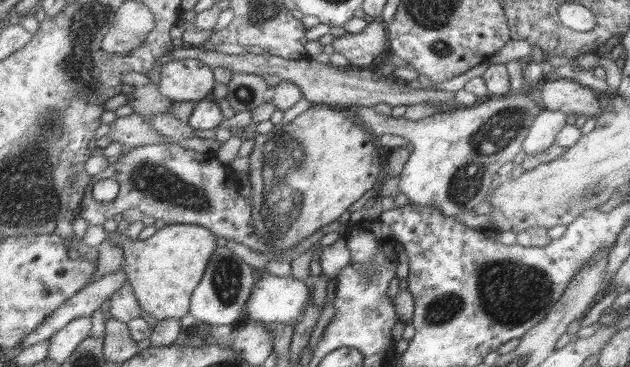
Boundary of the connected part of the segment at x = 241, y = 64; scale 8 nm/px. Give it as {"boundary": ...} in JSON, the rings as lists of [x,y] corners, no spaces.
{"boundary":[[[185,45],[181,48],[173,47],[168,51],[168,55],[171,55],[172,59],[197,59],[211,69],[222,67],[232,73],[253,73],[260,76],[277,75],[281,80],[291,81],[293,85],[297,86],[301,96],[313,105],[352,108],[359,106],[373,107],[377,103],[385,103],[391,108],[395,108],[397,106],[407,107],[419,103],[429,103],[429,105],[437,105],[439,112],[459,109],[454,108],[454,104],[457,104],[457,100],[454,99],[454,93],[435,89],[411,89],[406,83],[403,85],[392,83],[387,78],[387,74],[380,76],[379,73],[371,72],[366,68],[333,67],[329,63],[322,64],[313,58],[309,60],[291,60],[269,54],[255,55],[248,51],[238,55],[225,54],[191,45]]]}

